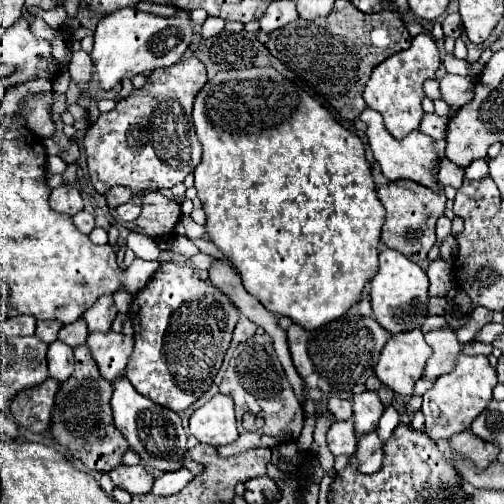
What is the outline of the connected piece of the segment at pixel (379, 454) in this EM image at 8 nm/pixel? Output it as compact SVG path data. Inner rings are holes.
M368 432L366 436L362 436L358 440L358 450L356 450L358 470L364 474L378 472L382 458L384 458L382 448L384 448L384 440L380 440L380 436L376 432Z

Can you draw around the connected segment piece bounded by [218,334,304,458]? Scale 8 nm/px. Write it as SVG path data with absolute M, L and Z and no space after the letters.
M256 334L248 338L246 342L238 344L238 348L234 350L230 358L228 372L220 384L220 392L230 394L234 398L238 424L242 422L242 416L246 412L252 412L264 418L264 426L256 432L246 432L244 428L240 428L240 436L236 442L218 448L220 456L226 458L232 454L240 454L248 448L264 448L264 446L274 448L278 446L278 442L294 442L300 436L304 426L304 408L294 396L294 390L282 370L282 364L278 362L278 356L272 346L272 338L268 334L262 334L262 336Z

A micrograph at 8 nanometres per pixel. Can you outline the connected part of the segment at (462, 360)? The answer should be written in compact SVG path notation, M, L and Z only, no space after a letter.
M460 354L456 368L450 374L444 374L436 380L434 388L428 390L422 398L422 412L426 416L426 434L432 440L450 438L462 430L468 430L472 420L488 406L492 400L492 388L498 384L496 368L490 366L486 356L466 356Z

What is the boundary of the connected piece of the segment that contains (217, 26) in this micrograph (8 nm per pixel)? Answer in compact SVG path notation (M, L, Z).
M210 16L210 18L202 24L202 36L204 36L204 38L216 36L216 34L220 34L220 32L224 30L224 26L226 26L226 22L224 22L222 18L214 18L214 16Z

